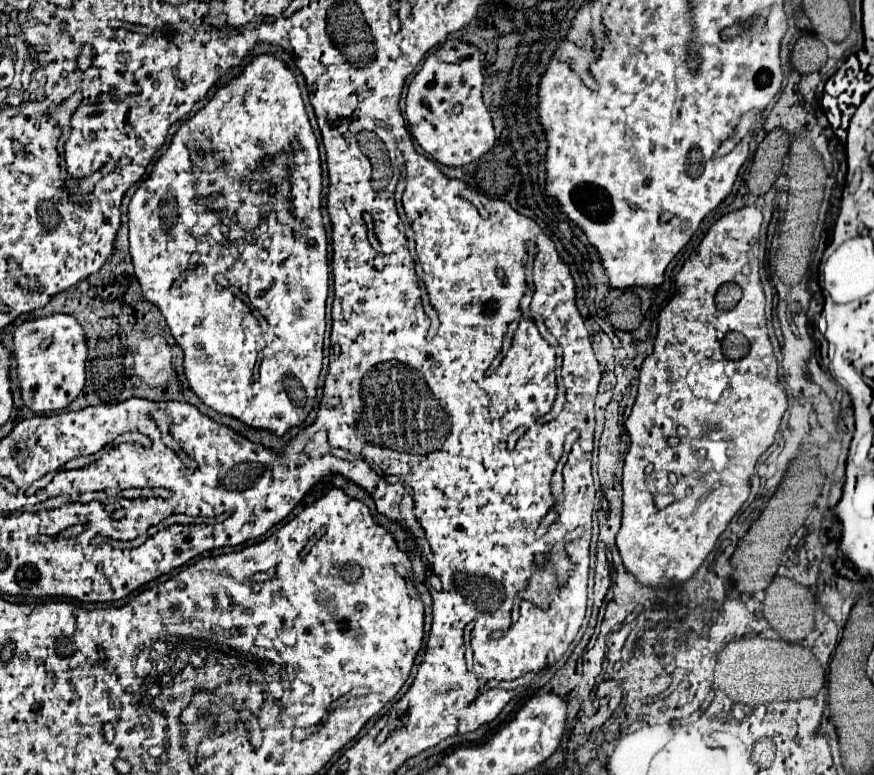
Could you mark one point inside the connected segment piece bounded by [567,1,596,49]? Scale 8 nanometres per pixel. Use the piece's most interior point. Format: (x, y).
(579, 34)

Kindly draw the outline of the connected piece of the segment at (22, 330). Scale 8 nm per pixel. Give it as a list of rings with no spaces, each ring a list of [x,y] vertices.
[[[55,313],[49,317],[25,321],[15,329],[13,353],[17,359],[21,395],[29,409],[37,413],[59,411],[69,407],[69,403],[83,391],[87,337],[75,317]]]

